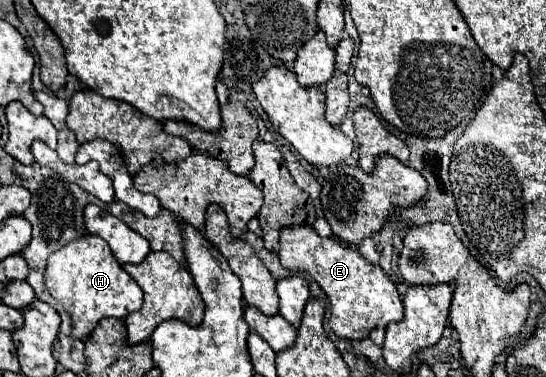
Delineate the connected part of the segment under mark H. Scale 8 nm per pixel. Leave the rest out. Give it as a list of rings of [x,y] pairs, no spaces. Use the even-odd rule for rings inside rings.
[[[85,235],[69,241],[47,259],[45,285],[49,293],[61,301],[73,319],[73,337],[87,339],[103,317],[125,319],[129,313],[143,305],[141,287],[123,271],[121,263],[113,257],[109,245],[97,235]]]

